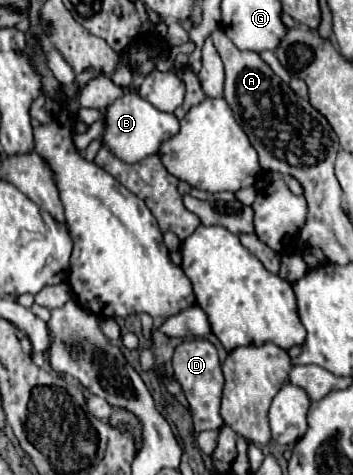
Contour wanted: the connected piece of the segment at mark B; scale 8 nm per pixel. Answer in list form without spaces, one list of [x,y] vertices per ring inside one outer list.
[[[127,92],[121,98],[117,98],[111,106],[103,110],[103,122],[105,122],[105,134],[103,134],[103,146],[111,148],[111,152],[123,160],[123,162],[139,162],[151,154],[157,154],[159,144],[179,132],[179,120],[175,114],[161,112],[147,100],[143,100],[139,94]]]

